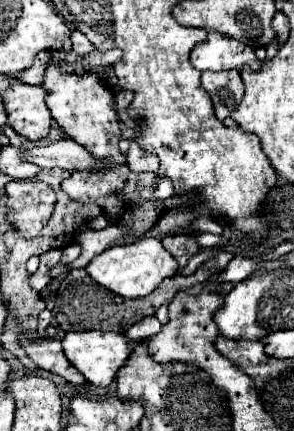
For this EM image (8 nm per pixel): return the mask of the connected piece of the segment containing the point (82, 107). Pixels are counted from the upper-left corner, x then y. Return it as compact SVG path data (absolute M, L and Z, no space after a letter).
M49 63L45 71L43 87L49 91L47 107L67 137L81 143L91 155L111 157L111 161L121 163L123 155L119 153L117 147L121 139L121 129L119 129L119 119L115 109L115 95L103 85L99 73L95 71L83 71L81 75L63 73L57 63Z

